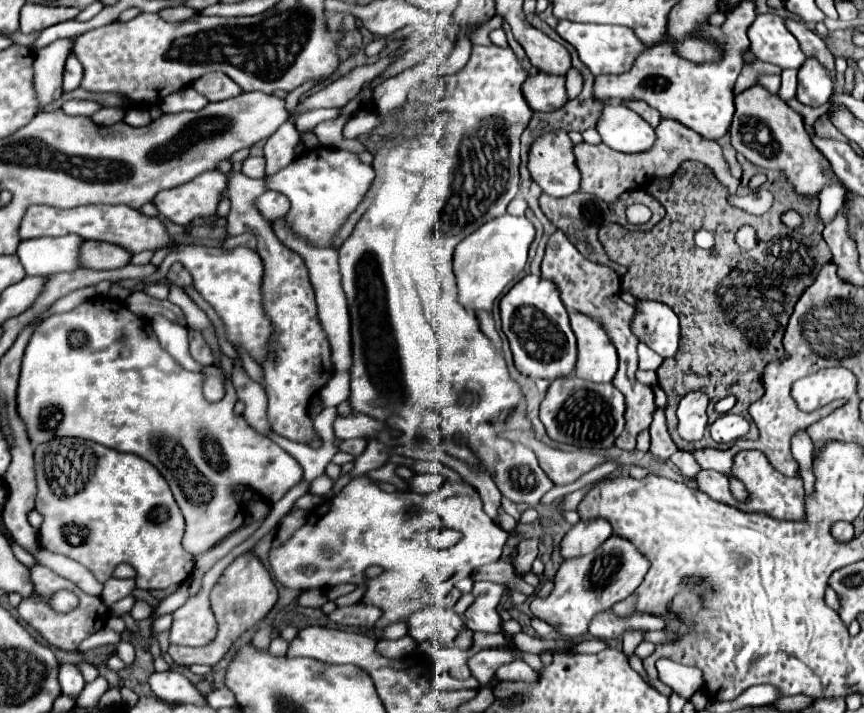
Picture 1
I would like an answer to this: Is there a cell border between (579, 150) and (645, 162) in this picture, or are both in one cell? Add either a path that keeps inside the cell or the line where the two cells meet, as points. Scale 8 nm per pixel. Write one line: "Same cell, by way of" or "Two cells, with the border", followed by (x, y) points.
Same cell, by way of (613, 157)

